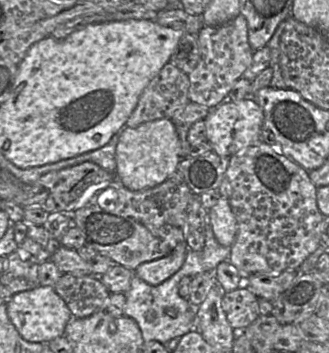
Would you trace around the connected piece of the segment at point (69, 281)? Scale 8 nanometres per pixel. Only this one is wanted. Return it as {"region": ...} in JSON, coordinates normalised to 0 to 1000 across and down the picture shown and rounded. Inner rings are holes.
{"region":[[[191,773],[164,810],[213,875],[219,895],[267,898],[319,881],[334,824],[289,779]]]}

